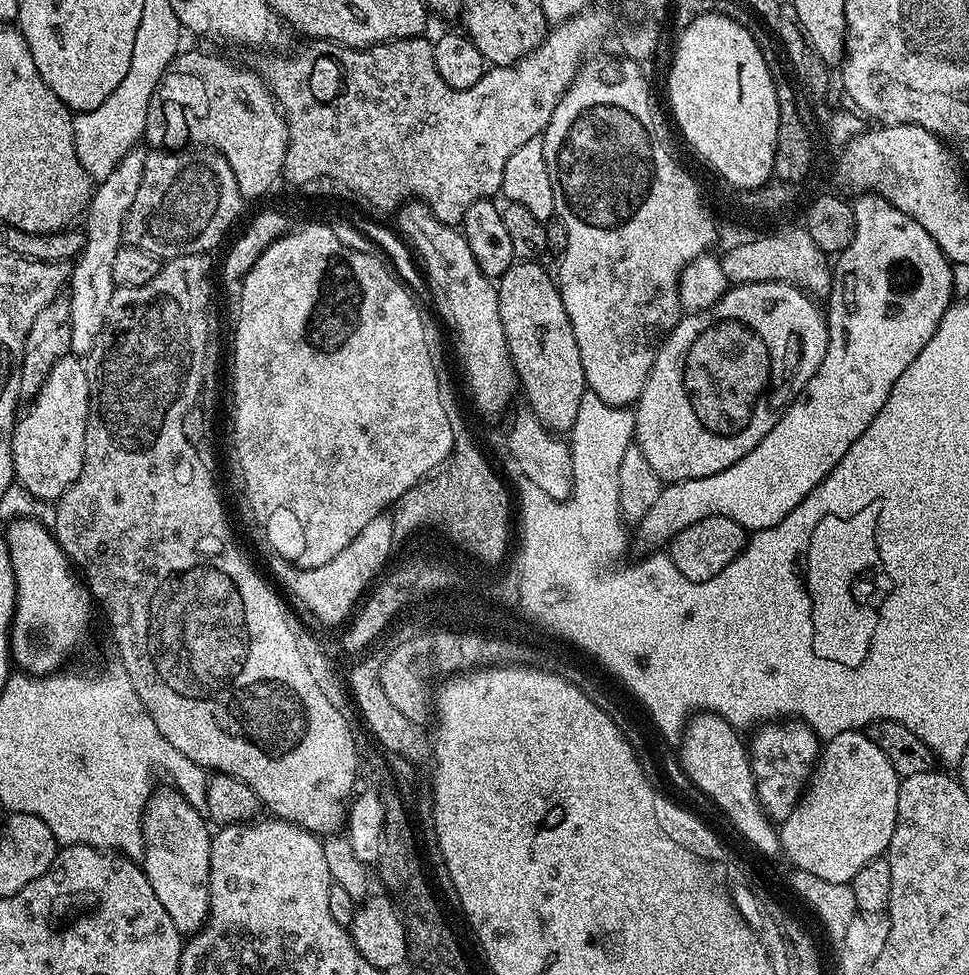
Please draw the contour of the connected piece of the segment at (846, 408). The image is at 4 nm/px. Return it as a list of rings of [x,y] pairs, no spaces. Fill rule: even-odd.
[[[860,194],[852,204],[854,222],[853,238],[849,245],[835,257],[832,291],[826,297],[826,315],[828,318],[828,349],[822,366],[806,382],[806,386],[796,399],[784,409],[778,418],[774,430],[754,446],[734,466],[722,470],[713,476],[684,480],[681,484],[665,483],[658,498],[652,503],[646,516],[638,523],[640,544],[644,550],[660,550],[671,545],[672,539],[686,526],[702,522],[711,516],[725,516],[738,522],[746,530],[759,530],[778,526],[806,494],[814,491],[818,485],[842,462],[846,450],[862,438],[866,426],[874,422],[878,410],[890,398],[894,382],[902,378],[902,370],[922,354],[922,346],[934,338],[942,314],[946,314],[952,301],[952,270],[943,250],[902,210],[895,208],[885,196]]]

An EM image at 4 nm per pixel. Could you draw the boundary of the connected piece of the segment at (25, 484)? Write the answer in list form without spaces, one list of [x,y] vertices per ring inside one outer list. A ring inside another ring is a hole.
[[[69,354],[62,357],[50,370],[50,378],[42,386],[36,399],[27,405],[28,413],[21,415],[16,421],[16,429],[12,432],[12,461],[16,471],[16,480],[21,488],[25,488],[37,501],[55,502],[61,494],[82,474],[84,455],[86,454],[86,418],[90,406],[90,386],[88,370],[83,359]]]

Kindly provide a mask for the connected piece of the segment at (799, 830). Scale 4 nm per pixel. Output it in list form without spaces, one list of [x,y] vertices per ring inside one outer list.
[[[857,730],[838,734],[823,745],[808,787],[794,806],[790,818],[779,825],[780,851],[783,859],[792,863],[793,869],[814,874],[814,878],[826,878],[826,882],[851,884],[854,874],[866,866],[866,862],[879,860],[887,853],[890,838],[898,818],[898,790],[901,777],[897,776],[890,758],[870,742],[867,731]]]

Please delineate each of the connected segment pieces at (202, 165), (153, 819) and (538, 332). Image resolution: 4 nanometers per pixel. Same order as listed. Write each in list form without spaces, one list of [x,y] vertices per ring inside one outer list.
[[[192,150],[196,152],[151,152],[144,158],[142,170],[142,186],[138,186],[138,194],[134,202],[130,202],[130,210],[124,223],[123,243],[130,248],[140,248],[151,256],[167,262],[179,256],[198,256],[211,253],[211,248],[220,244],[220,239],[228,232],[228,227],[236,220],[240,212],[242,197],[238,190],[238,182],[234,178],[234,170],[230,162],[220,152],[211,150]]]
[[[157,787],[144,807],[144,819],[140,822],[140,832],[144,836],[142,867],[150,886],[158,894],[166,914],[174,918],[181,934],[197,932],[208,918],[210,890],[210,850],[213,833],[208,832],[207,819],[190,806],[188,799],[175,787]]]
[[[513,262],[506,274],[498,277],[498,314],[502,314],[502,330],[506,334],[508,353],[516,371],[516,379],[526,399],[527,407],[557,434],[571,433],[574,418],[578,418],[578,406],[586,391],[582,354],[578,354],[578,342],[574,338],[574,326],[566,314],[566,306],[560,297],[557,281],[543,268],[540,262]]]

